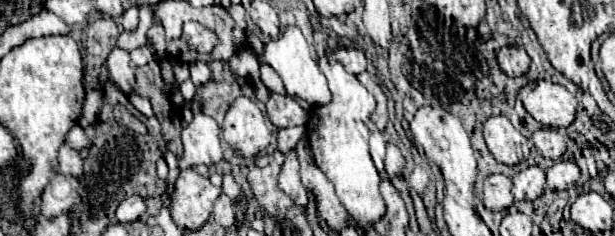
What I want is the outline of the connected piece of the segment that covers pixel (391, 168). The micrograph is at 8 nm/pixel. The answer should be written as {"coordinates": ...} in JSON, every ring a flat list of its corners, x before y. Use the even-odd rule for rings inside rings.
{"coordinates":[[388,143,388,149,386,149,386,169,388,169,388,173,400,173,402,167,404,167,404,157,402,157,400,149]]}

